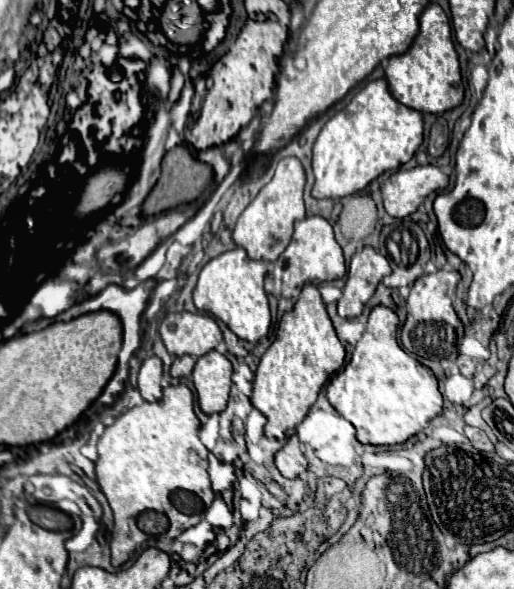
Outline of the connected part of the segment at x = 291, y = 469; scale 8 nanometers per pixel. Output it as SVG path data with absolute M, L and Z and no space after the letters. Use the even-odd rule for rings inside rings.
M292 436L288 440L288 444L276 454L276 466L278 466L280 474L286 478L296 478L306 472L308 462L302 452L302 444L300 444L298 436Z

